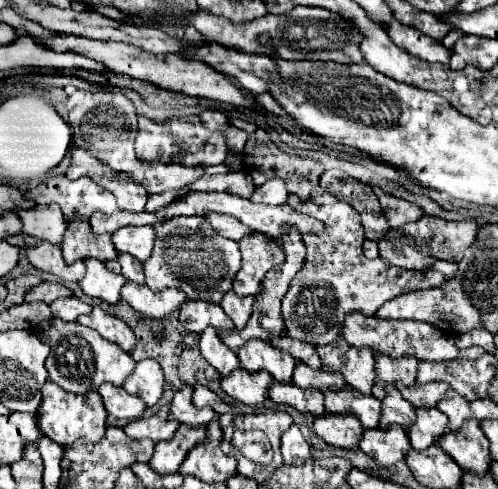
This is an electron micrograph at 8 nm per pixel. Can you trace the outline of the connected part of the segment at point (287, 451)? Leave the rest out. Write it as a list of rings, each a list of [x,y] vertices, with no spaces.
[[[291,425],[287,433],[281,437],[281,453],[285,465],[293,465],[293,459],[309,459],[311,457],[311,445],[305,441],[301,429],[297,425]]]

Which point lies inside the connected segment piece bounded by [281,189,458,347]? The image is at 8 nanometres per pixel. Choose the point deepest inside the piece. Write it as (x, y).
(337, 279)

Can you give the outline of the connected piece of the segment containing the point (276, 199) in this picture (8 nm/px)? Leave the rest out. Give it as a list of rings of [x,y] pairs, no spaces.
[[[269,179],[261,187],[255,189],[251,201],[253,203],[269,203],[269,205],[281,205],[287,201],[287,187],[281,179]]]

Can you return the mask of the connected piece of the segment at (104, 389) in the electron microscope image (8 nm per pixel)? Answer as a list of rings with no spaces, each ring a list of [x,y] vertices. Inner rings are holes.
[[[105,383],[99,387],[99,395],[103,397],[107,413],[117,419],[139,419],[147,409],[147,405],[139,397],[129,395],[123,387]]]

